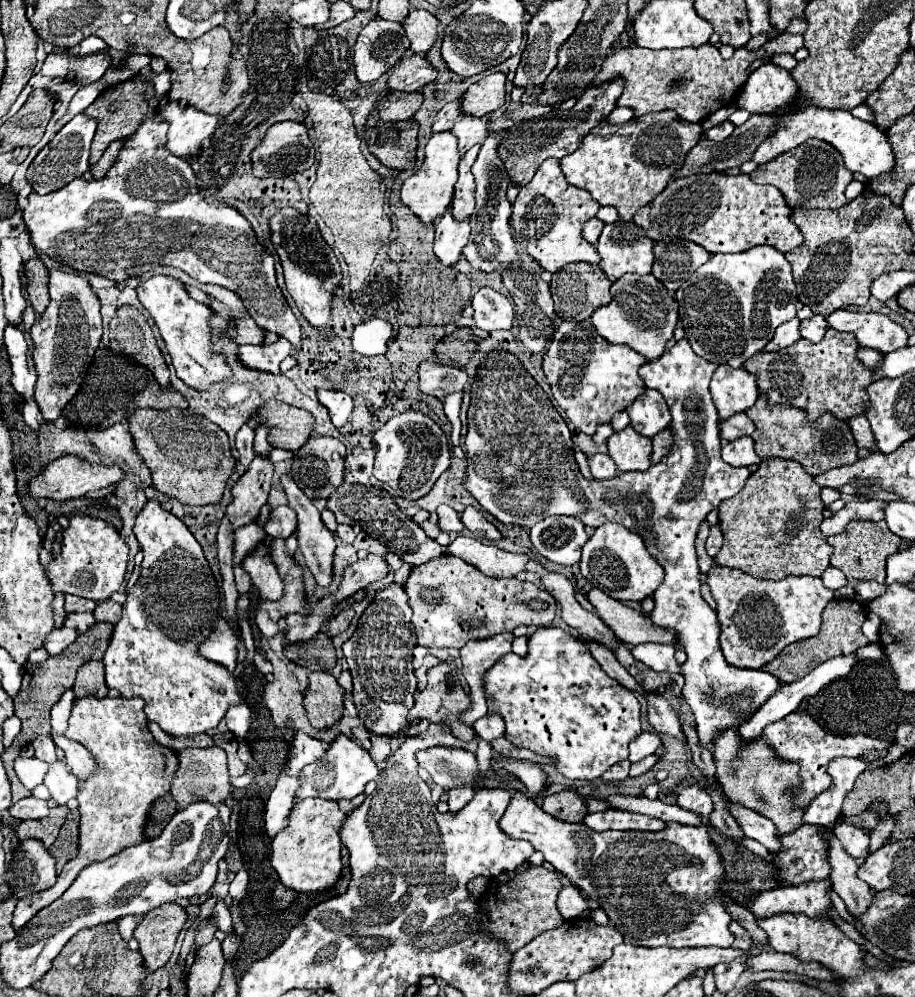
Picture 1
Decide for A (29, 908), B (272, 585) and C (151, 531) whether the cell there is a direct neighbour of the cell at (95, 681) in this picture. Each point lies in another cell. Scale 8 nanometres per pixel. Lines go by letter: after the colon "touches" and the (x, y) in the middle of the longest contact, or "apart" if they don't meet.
A: touches (92, 695)
B: apart
C: touches (105, 674)

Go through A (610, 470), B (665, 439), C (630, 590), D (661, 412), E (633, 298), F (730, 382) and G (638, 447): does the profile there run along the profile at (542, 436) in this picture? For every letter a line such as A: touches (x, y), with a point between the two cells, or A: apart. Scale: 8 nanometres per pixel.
A: touches (605, 479)
B: touches (670, 447)
C: touches (645, 547)
D: touches (664, 400)
E: touches (658, 357)
F: touches (712, 397)
G: touches (636, 470)

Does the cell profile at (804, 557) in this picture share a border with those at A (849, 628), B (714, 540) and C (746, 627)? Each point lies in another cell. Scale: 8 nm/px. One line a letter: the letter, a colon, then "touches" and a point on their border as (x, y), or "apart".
A: apart
B: touches (723, 540)
C: touches (765, 578)

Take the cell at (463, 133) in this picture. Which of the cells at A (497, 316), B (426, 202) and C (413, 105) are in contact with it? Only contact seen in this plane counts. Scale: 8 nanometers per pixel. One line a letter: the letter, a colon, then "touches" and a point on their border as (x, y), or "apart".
A: apart
B: touches (457, 142)
C: apart

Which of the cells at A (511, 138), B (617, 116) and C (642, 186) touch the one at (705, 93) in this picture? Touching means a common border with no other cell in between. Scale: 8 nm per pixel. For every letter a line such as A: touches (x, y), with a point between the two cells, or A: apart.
A: touches (611, 81)
B: touches (629, 107)
C: touches (673, 111)

